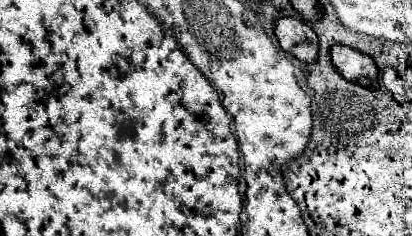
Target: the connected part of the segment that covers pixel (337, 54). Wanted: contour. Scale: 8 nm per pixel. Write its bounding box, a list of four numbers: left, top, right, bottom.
[331,44,379,88]

